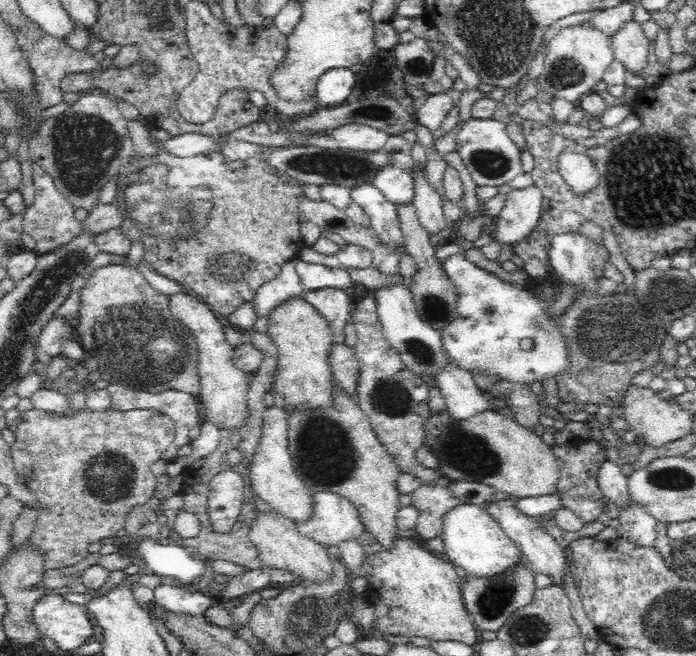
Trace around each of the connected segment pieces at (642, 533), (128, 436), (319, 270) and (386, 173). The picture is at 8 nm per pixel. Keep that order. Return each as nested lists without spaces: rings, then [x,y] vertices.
[[[634,500],[629,502],[629,508],[620,509],[619,512],[618,519],[624,538],[632,541],[634,545],[653,547],[657,537],[658,520]]]
[[[112,408],[104,412],[92,412],[89,409],[78,411],[77,413],[62,416],[52,412],[41,411],[38,409],[31,409],[22,412],[16,422],[19,424],[15,432],[15,442],[11,446],[12,458],[14,459],[14,466],[16,472],[25,479],[25,483],[30,492],[36,496],[38,502],[42,504],[42,508],[37,508],[37,521],[33,528],[33,533],[27,539],[27,548],[31,550],[39,550],[44,555],[44,569],[45,571],[52,569],[62,569],[78,564],[82,559],[88,556],[88,546],[92,542],[116,536],[123,533],[127,515],[132,508],[141,507],[154,497],[156,484],[158,484],[158,477],[156,477],[150,466],[161,458],[161,454],[167,449],[167,446],[174,440],[176,425],[170,416],[157,411],[156,409],[134,409],[126,412],[114,410]]]
[[[300,258],[294,259],[294,265],[305,291],[321,288],[348,290],[352,286],[353,280],[346,269],[312,264],[311,262],[304,262]]]
[[[388,164],[380,168],[373,176],[373,183],[378,187],[382,196],[395,206],[406,206],[413,202],[415,188],[414,179],[407,170],[396,164]]]

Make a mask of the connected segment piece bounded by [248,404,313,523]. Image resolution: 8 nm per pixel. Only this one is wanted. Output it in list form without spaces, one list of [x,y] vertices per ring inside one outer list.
[[[277,404],[265,410],[259,442],[254,455],[251,456],[248,472],[255,494],[274,508],[275,512],[298,523],[311,515],[311,495],[313,492],[306,487],[306,483],[298,476],[290,451],[288,451],[288,409],[288,407],[283,408]]]

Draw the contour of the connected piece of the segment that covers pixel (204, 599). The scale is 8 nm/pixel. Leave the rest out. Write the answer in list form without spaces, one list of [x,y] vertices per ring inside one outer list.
[[[162,584],[154,588],[154,599],[162,609],[170,610],[175,614],[204,616],[205,611],[212,606],[216,599],[200,592],[188,592],[182,587]]]

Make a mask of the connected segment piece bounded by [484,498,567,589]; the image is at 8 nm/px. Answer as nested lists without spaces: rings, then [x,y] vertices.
[[[508,498],[486,503],[484,507],[492,515],[492,518],[498,522],[501,529],[520,547],[532,570],[552,577],[553,585],[564,589],[564,578],[567,569],[564,549],[539,524],[537,517],[527,517],[522,513],[518,513],[518,507],[514,504],[515,502]]]

